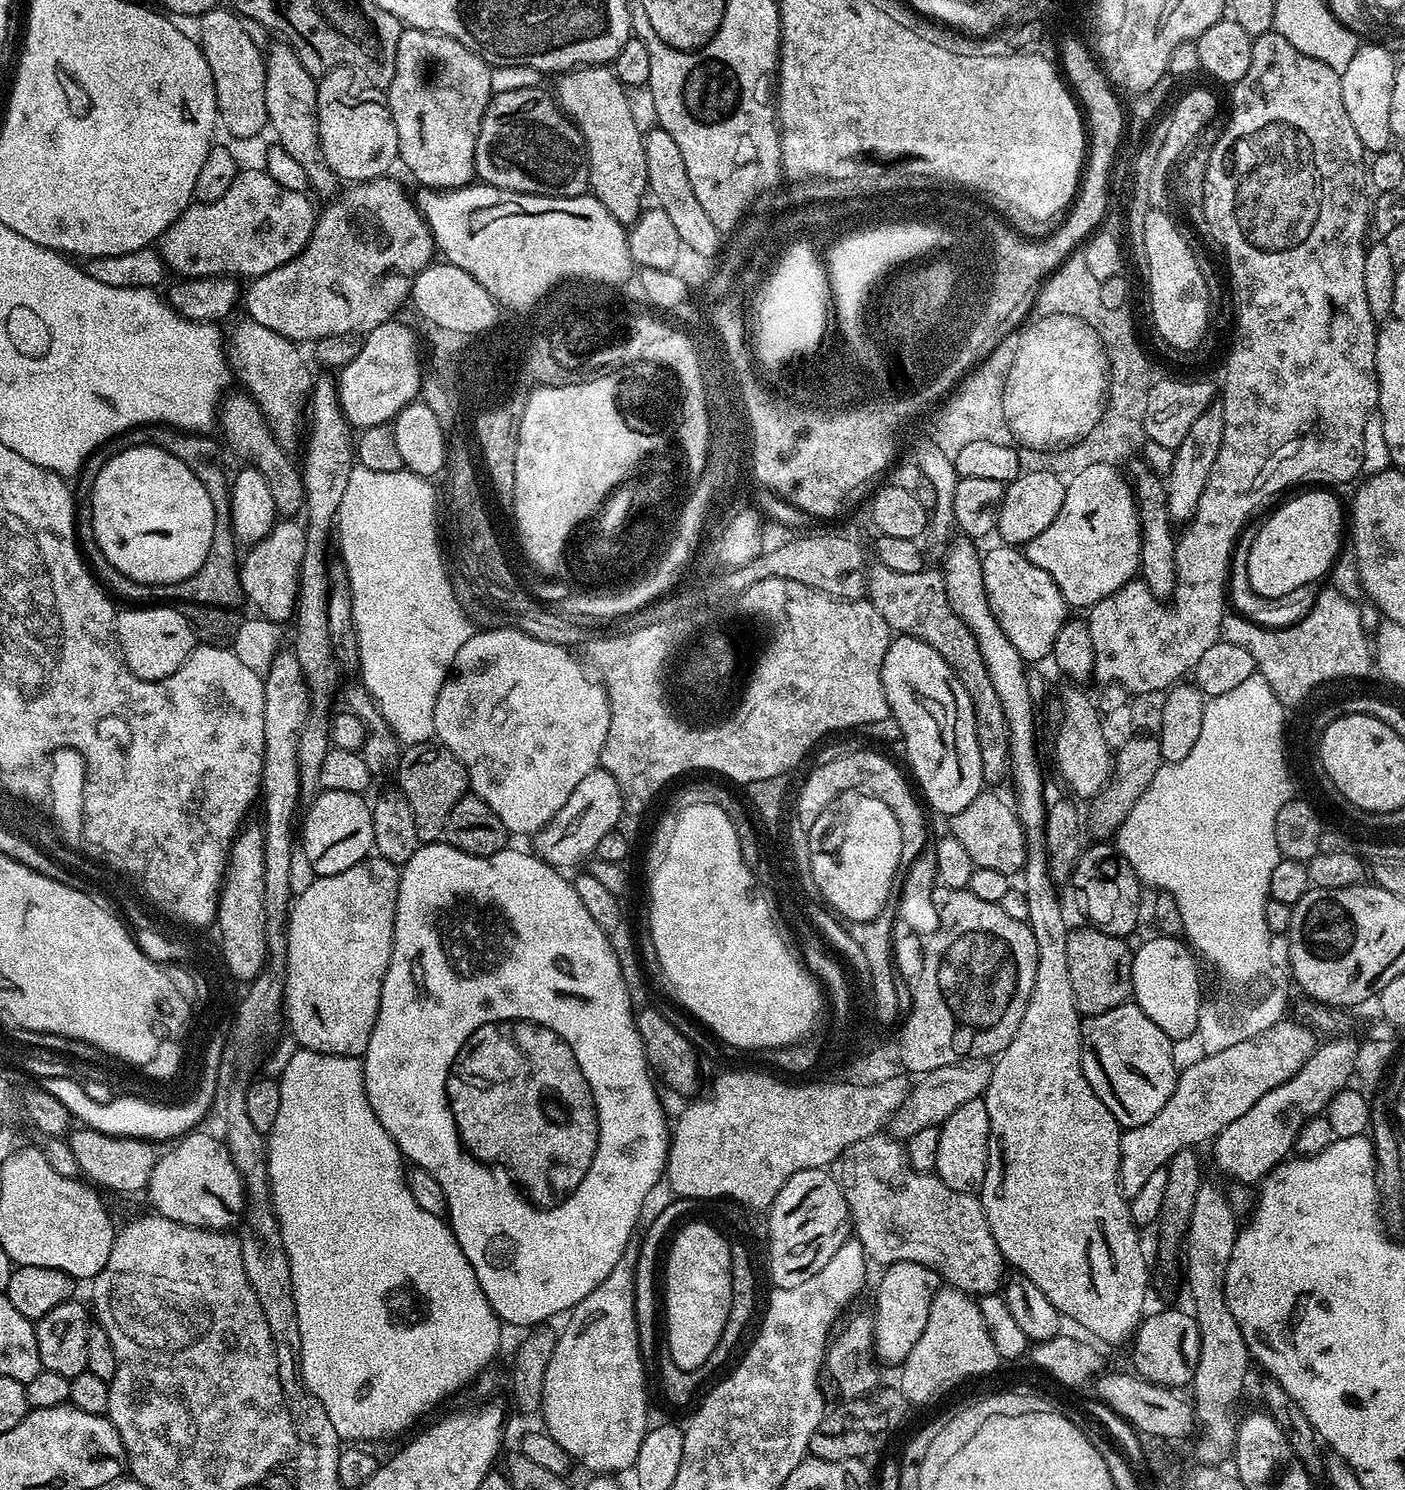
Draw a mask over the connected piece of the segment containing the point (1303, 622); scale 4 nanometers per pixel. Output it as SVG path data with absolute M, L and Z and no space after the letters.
M1321 587L1316 594L1316 601L1314 606L1309 610L1306 615L1296 624L1291 624L1285 628L1278 628L1278 634L1274 634L1274 628L1272 628L1272 634L1266 634L1266 636L1258 636L1256 638L1256 652L1254 652L1254 662L1256 663L1257 673L1263 674L1266 678L1266 682L1270 686L1270 690L1274 690L1274 694L1279 701L1287 700L1292 701L1300 700L1301 696L1304 696L1305 692L1311 688L1312 685L1316 684L1317 681L1324 680L1325 677L1331 678L1333 682L1339 682L1339 680L1348 680L1351 676L1364 676L1369 671L1370 673L1374 668L1374 648L1370 643L1370 636L1364 633L1364 620L1360 617L1360 608L1351 600L1348 596L1343 596L1336 588L1323 588Z

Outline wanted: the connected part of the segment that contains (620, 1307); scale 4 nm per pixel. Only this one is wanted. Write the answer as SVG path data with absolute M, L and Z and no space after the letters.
M661 1182L654 1186L654 1190L650 1190L650 1194L646 1194L646 1198L642 1198L642 1210L638 1214L638 1222L634 1222L634 1230L630 1234L630 1238L626 1242L626 1250L622 1250L622 1258L618 1258L618 1266L614 1266L614 1270L610 1270L610 1274L606 1278L602 1278L602 1282L598 1282L598 1286L594 1286L594 1290L590 1290L590 1294L586 1294L586 1298L582 1298L582 1302L578 1302L576 1307L571 1309L570 1315L567 1317L568 1325L563 1329L559 1329L556 1345L554 1346L554 1354L550 1354L550 1366L546 1368L546 1382L542 1386L542 1417L544 1416L543 1427L549 1436L554 1438L554 1442L558 1442L558 1446L562 1446L562 1450L566 1450L566 1454L571 1456L577 1465L580 1464L584 1468L589 1468L592 1474L621 1474L633 1467L638 1458L638 1446L642 1446L642 1438L650 1427L648 1421L648 1384L644 1381L644 1360L640 1357L640 1328L636 1325L636 1267L640 1264L640 1240L644 1240L648 1236L648 1231L656 1224L656 1219L671 1206L674 1201L674 1193L672 1188L666 1183Z

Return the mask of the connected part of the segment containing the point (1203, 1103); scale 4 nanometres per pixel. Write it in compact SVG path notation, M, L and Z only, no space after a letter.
M1281 1018L1277 1024L1270 1026L1270 1030L1254 1038L1246 1038L1234 1046L1226 1046L1226 1050L1218 1050L1218 1054L1199 1057L1200 1060L1177 1075L1174 1094L1158 1115L1140 1127L1121 1131L1120 1190L1125 1197L1131 1198L1138 1194L1138 1190L1142 1189L1151 1174L1165 1167L1178 1150L1199 1145L1199 1140L1215 1141L1217 1134L1226 1130L1226 1126L1230 1126L1234 1118L1242 1118L1242 1114L1246 1114L1246 1110L1250 1110L1250 1106L1254 1106L1254 1102L1258 1102L1262 1094L1270 1094L1270 1090L1282 1086L1282 1082L1294 1078L1294 1074L1302 1070L1302 1066L1312 1057L1318 1046L1318 1036L1306 1023L1292 1020Z

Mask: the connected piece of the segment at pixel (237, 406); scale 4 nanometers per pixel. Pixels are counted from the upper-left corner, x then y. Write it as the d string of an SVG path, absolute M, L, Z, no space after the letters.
M237 390L233 396L225 395L218 408L218 428L224 431L224 440L251 467L257 468L270 486L277 513L284 518L296 518L305 511L304 480L299 467L292 465L289 453L274 438L266 418L260 413L255 400L243 391Z

